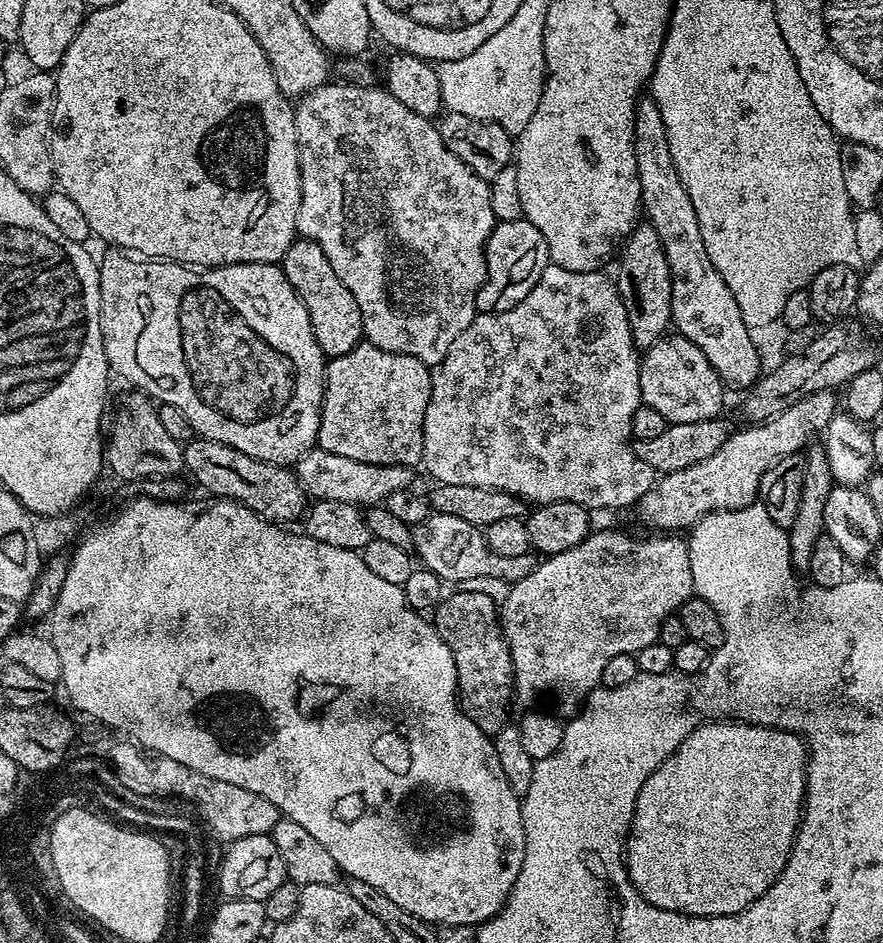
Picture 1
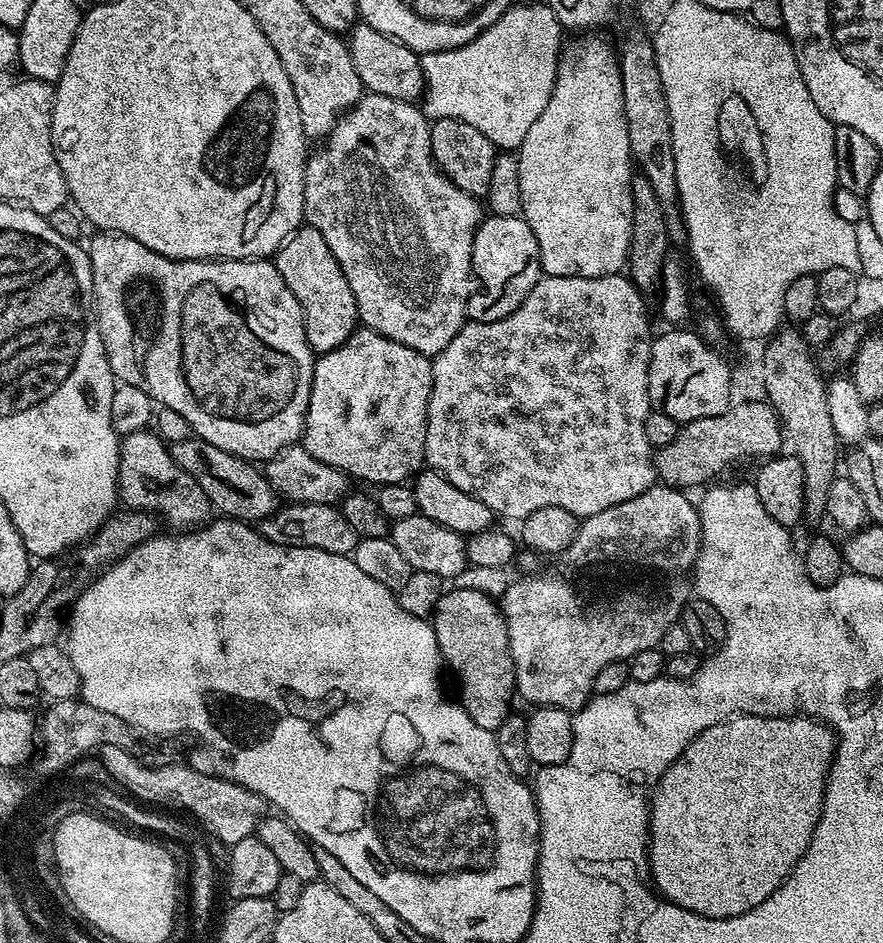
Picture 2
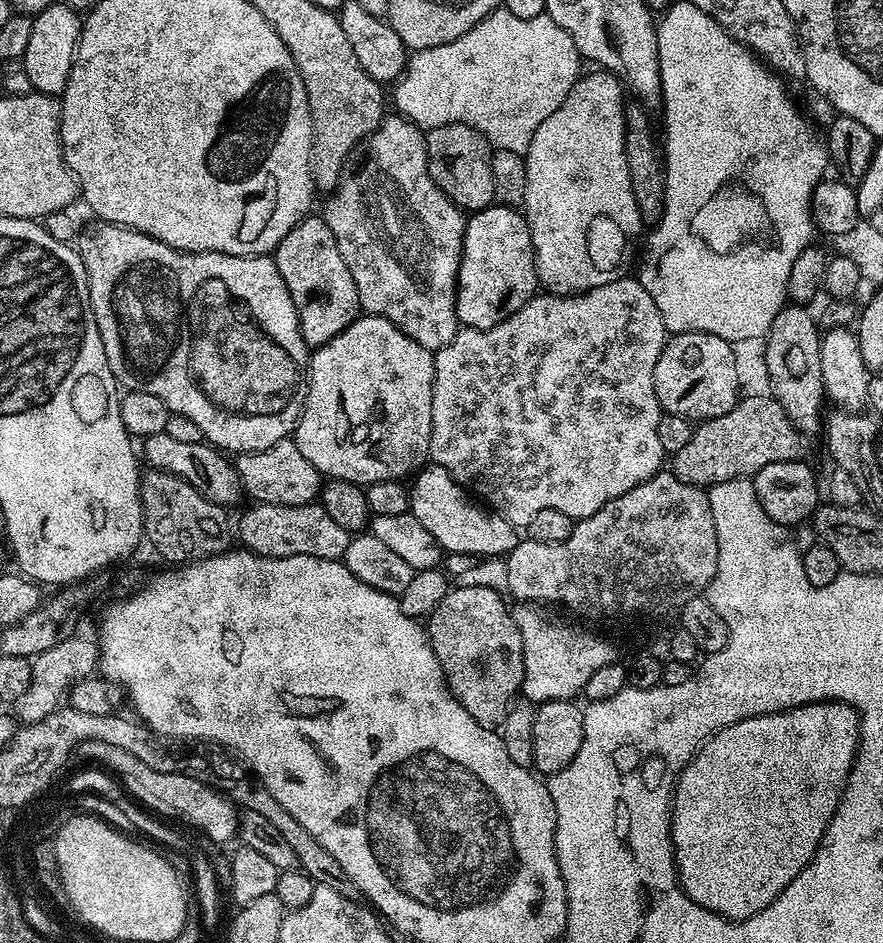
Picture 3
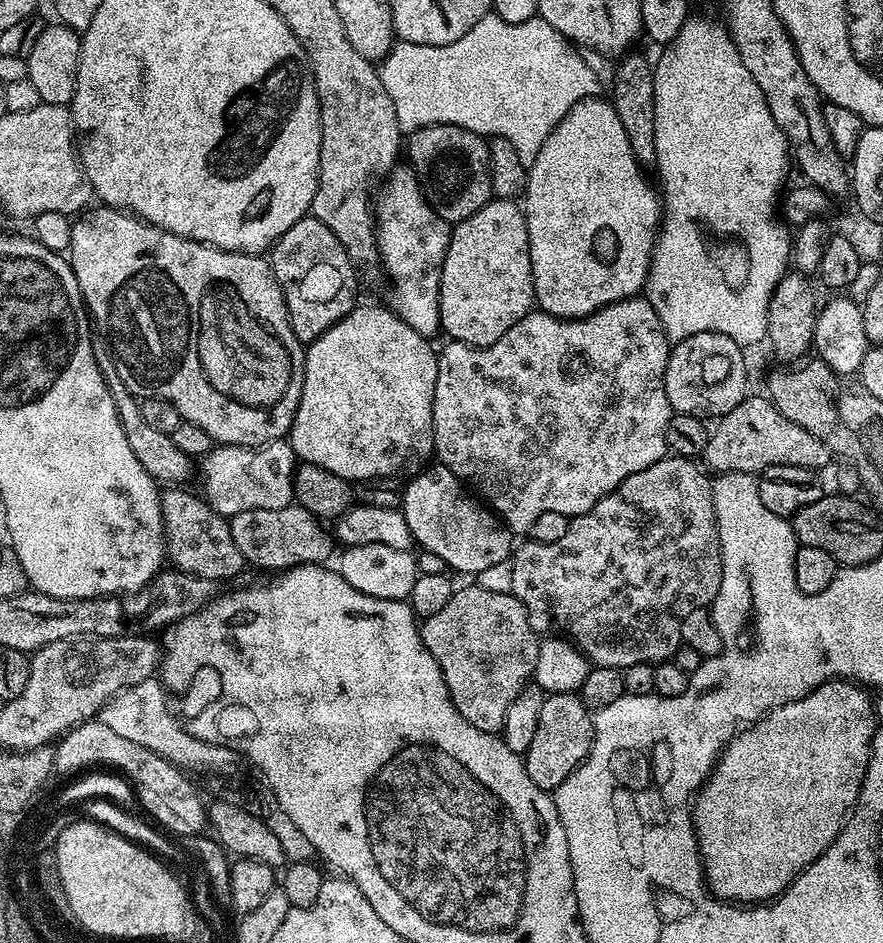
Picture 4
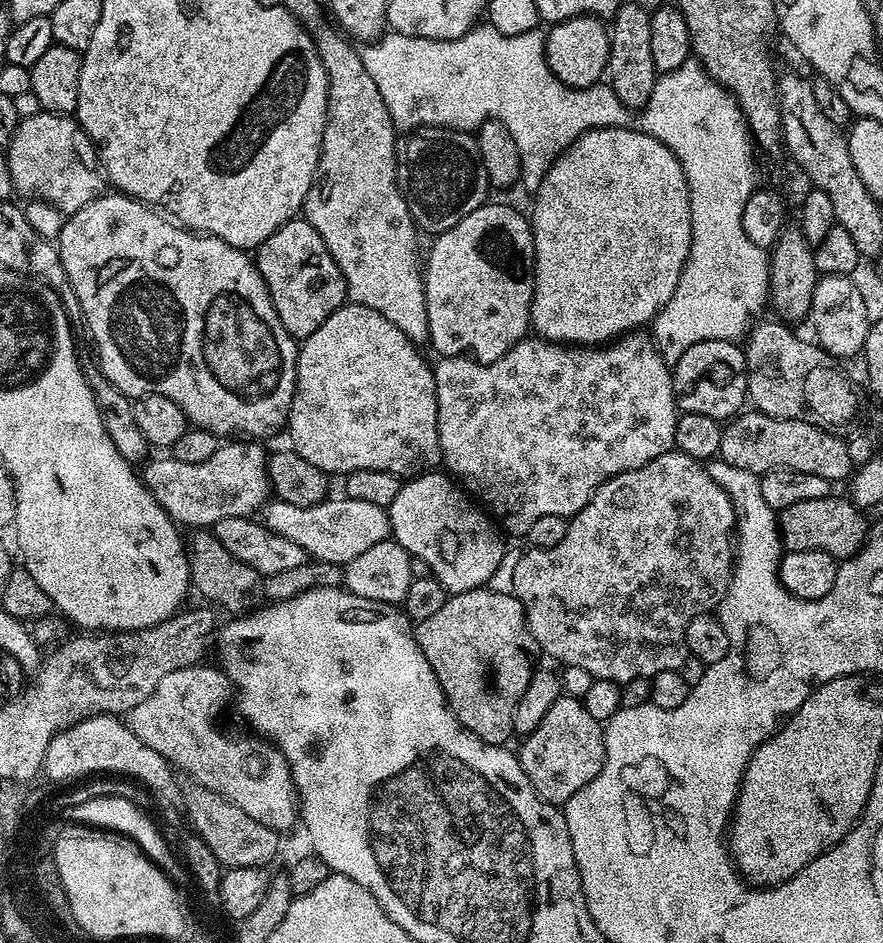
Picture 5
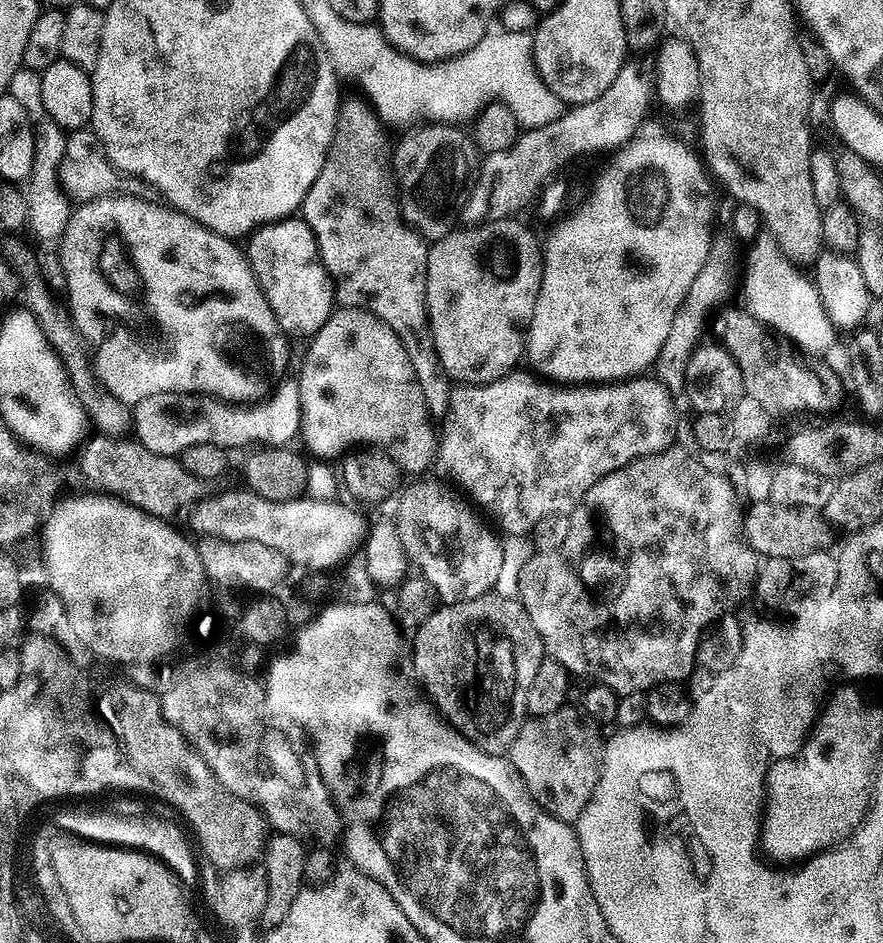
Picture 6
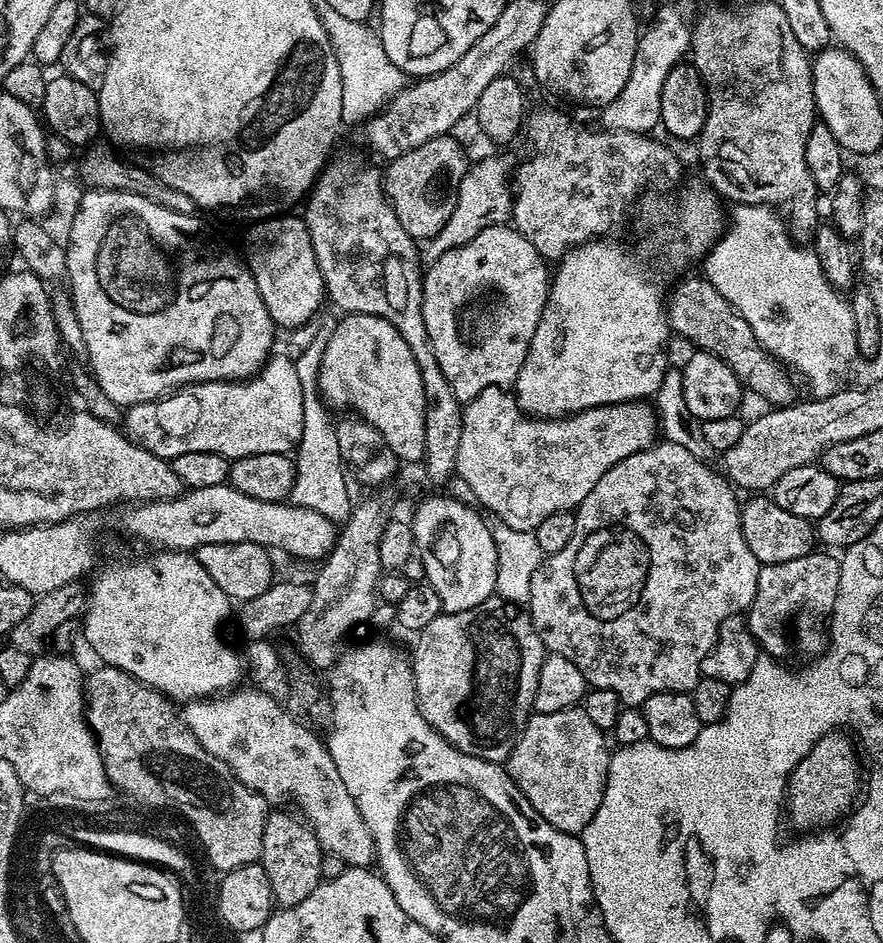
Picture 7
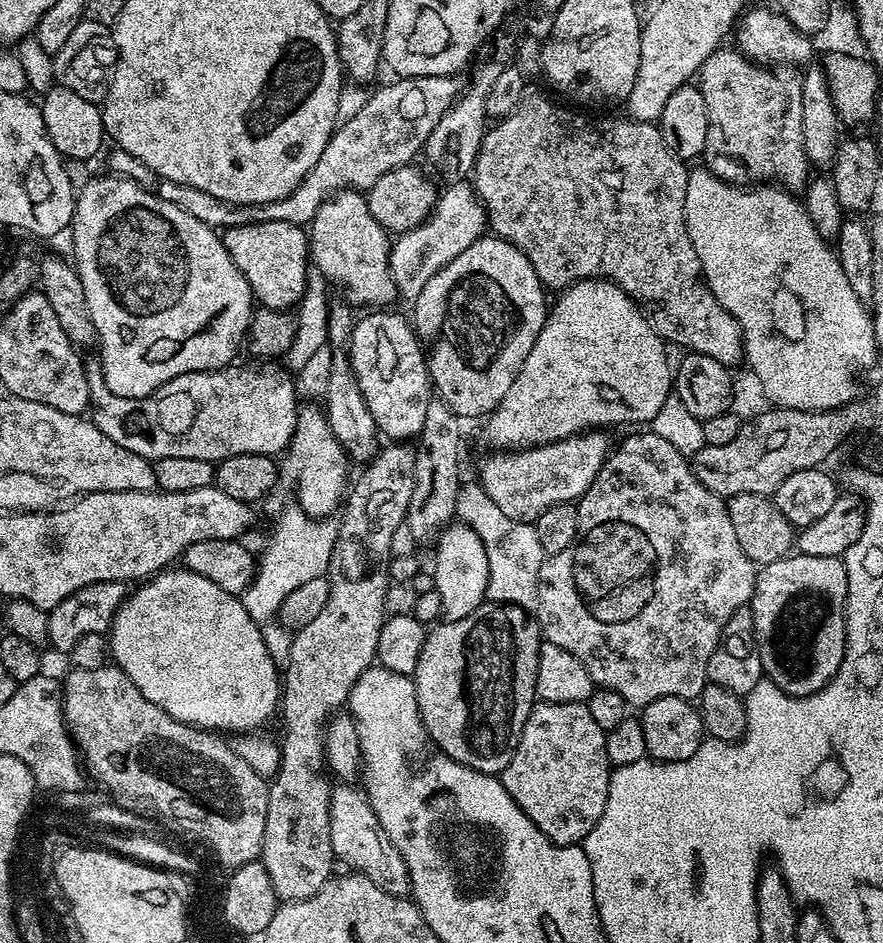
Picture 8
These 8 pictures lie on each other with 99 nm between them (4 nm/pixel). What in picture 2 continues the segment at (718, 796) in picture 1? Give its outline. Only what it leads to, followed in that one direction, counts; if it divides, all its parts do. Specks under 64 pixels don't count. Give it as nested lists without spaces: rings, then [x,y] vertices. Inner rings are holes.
[[[737,714],[722,721],[721,724],[715,724],[699,732],[690,742],[690,746],[686,746],[686,750],[678,754],[678,758],[666,769],[650,793],[647,871],[650,873],[655,891],[672,904],[682,906],[694,914],[702,914],[711,920],[729,920],[738,914],[746,914],[754,910],[754,906],[766,902],[766,898],[770,898],[770,894],[774,894],[774,890],[782,886],[784,879],[792,873],[794,866],[810,846],[810,838],[822,814],[828,771],[836,756],[836,741],[836,733],[823,720],[799,714],[795,716]]]

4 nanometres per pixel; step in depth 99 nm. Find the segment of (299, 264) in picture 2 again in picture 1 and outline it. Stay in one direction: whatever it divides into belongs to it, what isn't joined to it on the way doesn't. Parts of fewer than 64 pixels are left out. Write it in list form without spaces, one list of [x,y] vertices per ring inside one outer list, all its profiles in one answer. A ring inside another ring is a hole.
[[[297,238],[292,241],[290,250],[286,250],[282,267],[290,286],[298,294],[302,306],[306,306],[306,314],[310,314],[310,326],[314,330],[314,338],[324,351],[325,357],[350,354],[365,339],[362,326],[362,310],[358,310],[358,302],[354,302],[354,294],[342,286],[342,278],[334,274],[330,261],[326,259],[322,246],[313,240]]]

